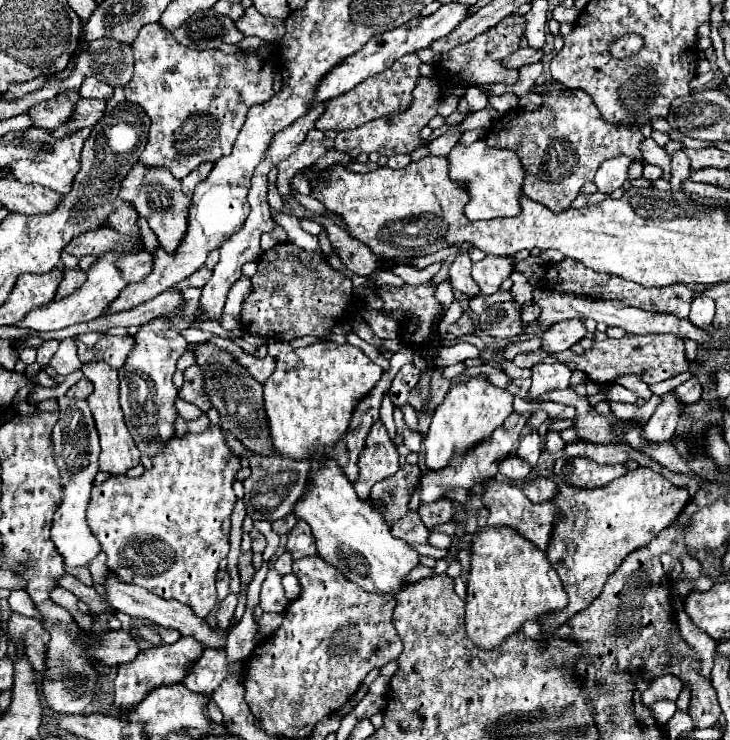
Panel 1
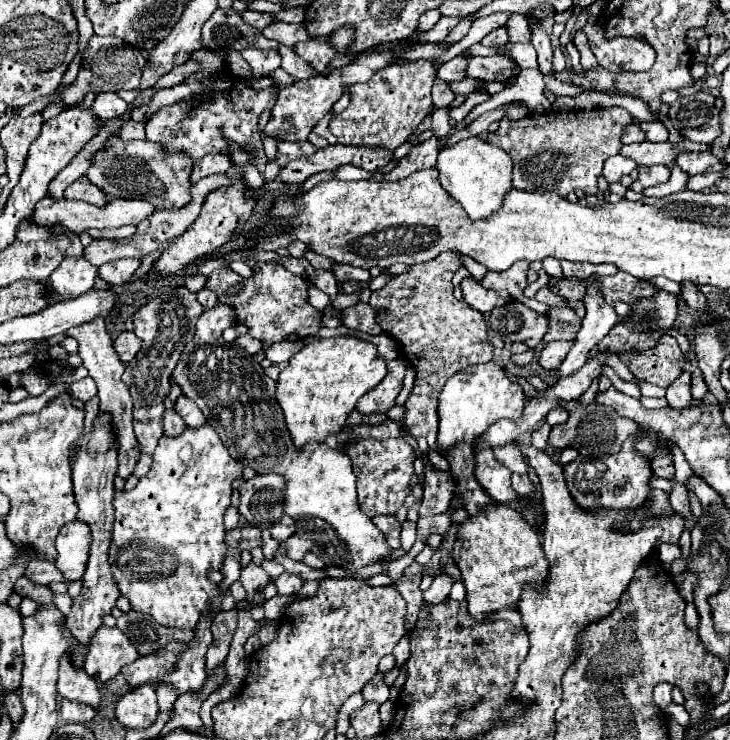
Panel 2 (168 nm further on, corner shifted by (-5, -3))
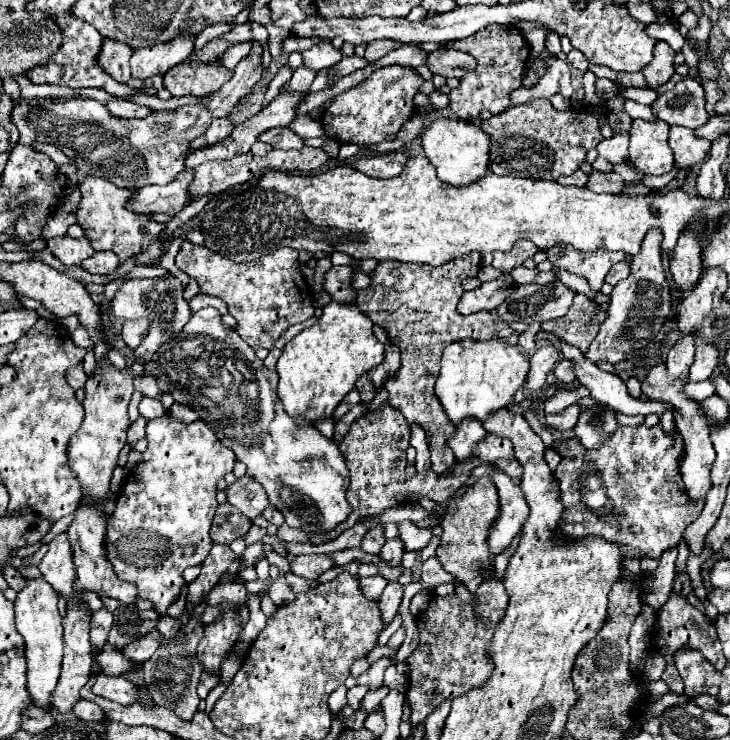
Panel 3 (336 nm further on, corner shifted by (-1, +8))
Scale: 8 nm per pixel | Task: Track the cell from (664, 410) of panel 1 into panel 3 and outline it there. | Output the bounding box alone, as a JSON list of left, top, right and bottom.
[666,335,694,379]

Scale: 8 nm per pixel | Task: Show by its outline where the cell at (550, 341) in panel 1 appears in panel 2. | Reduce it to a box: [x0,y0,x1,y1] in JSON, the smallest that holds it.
[538,342,572,370]

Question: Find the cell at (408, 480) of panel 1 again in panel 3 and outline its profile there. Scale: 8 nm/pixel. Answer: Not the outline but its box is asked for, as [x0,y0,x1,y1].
[361,523,386,553]

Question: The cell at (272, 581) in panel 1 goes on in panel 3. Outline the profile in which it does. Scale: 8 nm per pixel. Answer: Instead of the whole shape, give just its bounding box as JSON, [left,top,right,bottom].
[290,555,334,579]

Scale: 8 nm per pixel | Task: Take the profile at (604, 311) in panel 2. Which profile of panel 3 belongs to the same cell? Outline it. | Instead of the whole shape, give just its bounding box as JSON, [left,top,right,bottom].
[546,245,626,291]

